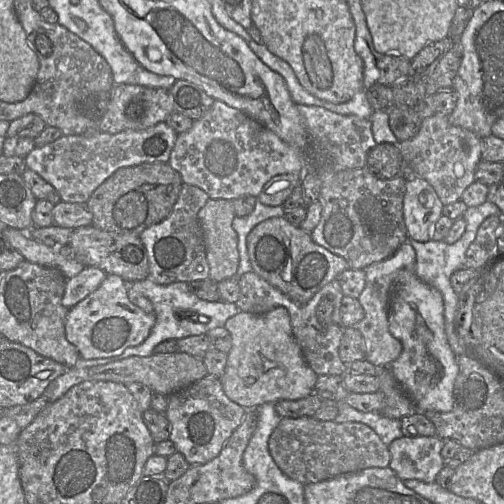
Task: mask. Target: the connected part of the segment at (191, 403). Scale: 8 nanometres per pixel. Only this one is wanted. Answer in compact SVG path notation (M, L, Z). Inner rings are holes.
M208 374L169 396L166 417L171 425L170 440L190 465L205 464L216 458L226 441L240 426L247 409L229 399L220 377Z

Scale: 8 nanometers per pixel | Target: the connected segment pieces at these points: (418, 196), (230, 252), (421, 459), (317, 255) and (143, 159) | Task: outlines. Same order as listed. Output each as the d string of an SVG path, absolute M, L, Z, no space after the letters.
M420 177L406 181L403 217L410 239L427 242L433 238L433 228L442 216L442 204L435 189Z
M211 199L198 213L206 248L206 257L209 264L209 279L220 282L236 276L239 266L238 235L233 229L232 222L235 218L232 201L226 199Z
M436 435L395 439L388 445L391 455L389 467L401 480L433 483L445 466L440 454L443 443L444 440Z
M284 216L272 217L258 223L248 234L246 243L252 271L297 304L306 304L322 287L350 268L344 258L315 243L310 233L294 226Z
M167 122L145 130L124 130L117 134L95 130L81 135L62 135L49 144L35 147L25 157L26 166L53 186L61 201L86 204L92 193L118 169L169 162L177 137L178 133Z

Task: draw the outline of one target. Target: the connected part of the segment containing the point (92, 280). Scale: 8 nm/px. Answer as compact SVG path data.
M85 267L78 275L67 280L62 305L71 309L94 292L107 274L96 267Z

